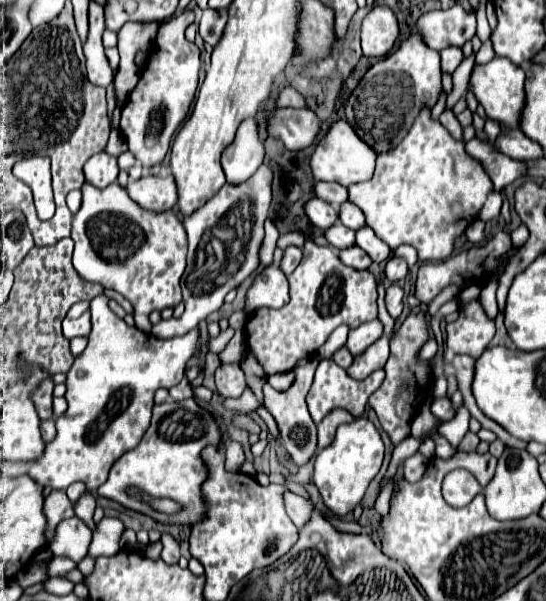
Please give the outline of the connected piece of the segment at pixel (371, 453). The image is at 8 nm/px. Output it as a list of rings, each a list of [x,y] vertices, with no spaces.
[[[365,416],[355,418],[349,424],[341,424],[337,428],[335,440],[327,448],[319,450],[319,454],[315,458],[313,482],[319,488],[327,510],[333,516],[345,516],[349,510],[353,510],[361,502],[369,482],[375,478],[375,474],[381,468],[383,450],[385,448],[383,448],[379,430]]]

